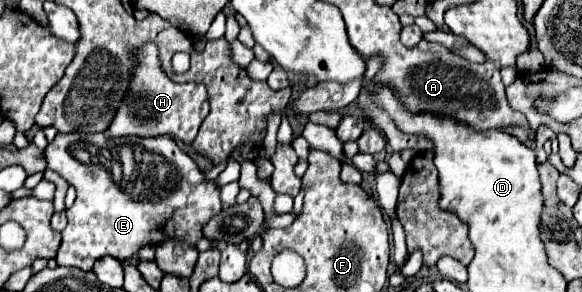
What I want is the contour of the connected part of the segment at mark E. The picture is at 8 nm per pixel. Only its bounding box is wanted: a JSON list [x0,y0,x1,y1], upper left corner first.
[44,132,222,270]

